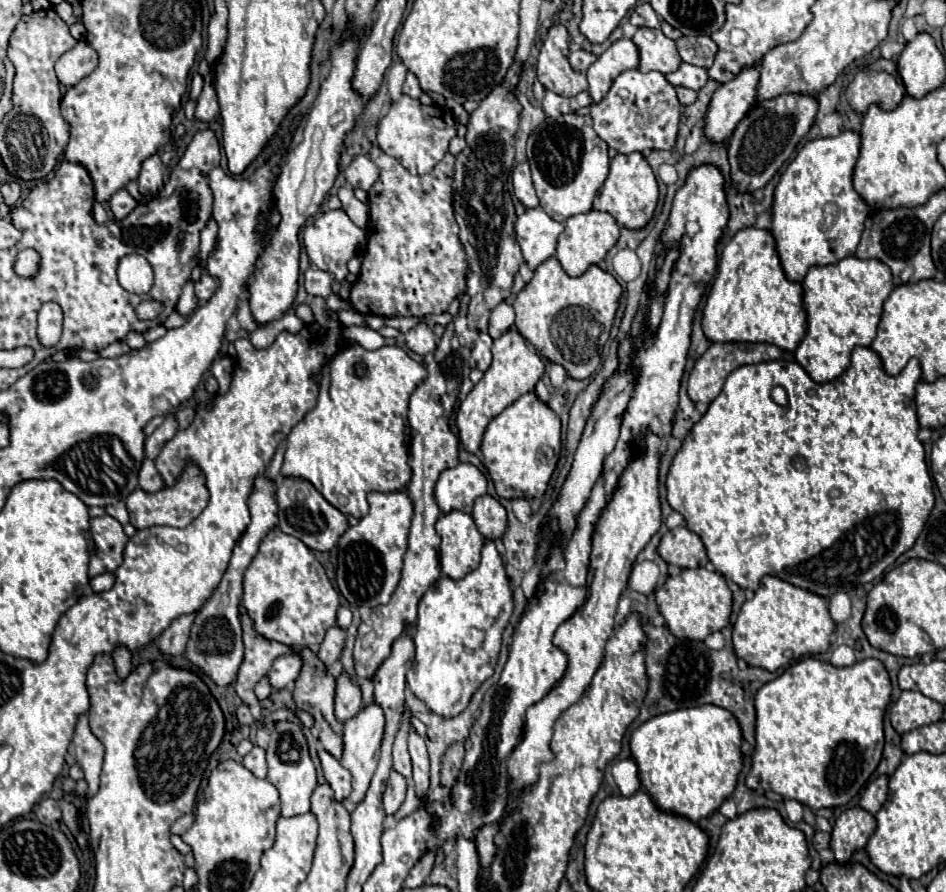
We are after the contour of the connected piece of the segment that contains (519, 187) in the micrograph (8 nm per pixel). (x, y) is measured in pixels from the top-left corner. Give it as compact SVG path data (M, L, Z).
M519 163L513 169L513 191L515 191L515 197L523 203L523 207L527 207L527 209L539 207L539 199L531 185L531 171L529 171L527 163Z

